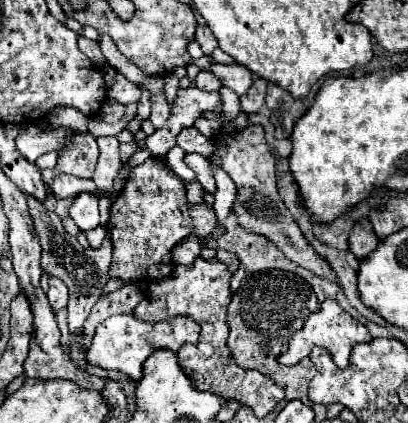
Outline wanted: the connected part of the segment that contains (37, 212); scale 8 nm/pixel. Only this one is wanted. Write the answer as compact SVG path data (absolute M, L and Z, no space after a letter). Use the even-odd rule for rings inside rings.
M29 196L27 202L29 202L29 212L33 216L35 230L37 230L37 236L41 240L41 248L43 248L41 268L43 268L43 272L47 272L51 276L59 276L67 284L67 288L69 288L69 304L67 304L69 332L73 336L81 336L83 334L83 324L85 324L93 304L101 298L103 288L109 280L109 264L111 264L111 252L113 252L111 240L107 236L103 240L101 248L83 250L83 246L77 242L75 236L67 236L67 232L61 224L61 218L53 210L45 208L45 204L35 200L33 196ZM83 252L85 252L85 256L83 256Z

